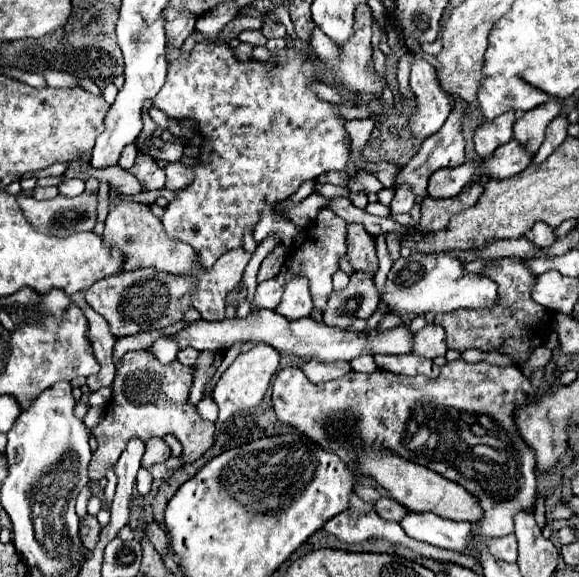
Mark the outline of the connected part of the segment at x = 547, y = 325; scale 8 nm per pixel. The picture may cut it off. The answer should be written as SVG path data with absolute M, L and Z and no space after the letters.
M514 257L500 259L488 265L482 273L486 277L492 277L500 285L496 305L488 309L456 309L452 313L442 313L434 317L434 323L444 327L448 349L466 351L474 347L480 351L500 351L504 355L510 355L512 361L522 367L530 353L538 345L542 345L546 335L550 333L554 313L532 301L530 291L536 277L524 265L524 261L516 261Z

